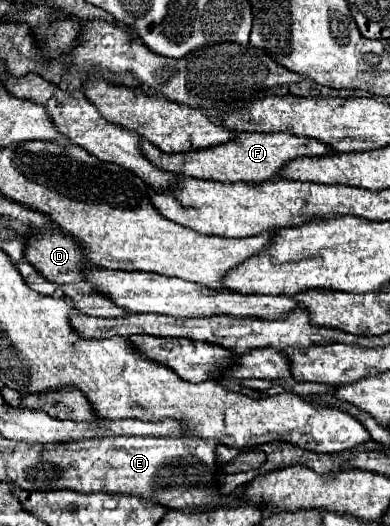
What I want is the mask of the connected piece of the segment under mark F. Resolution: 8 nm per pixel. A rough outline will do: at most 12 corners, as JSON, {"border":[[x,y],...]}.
{"border":[[238,133],[228,145],[162,153],[160,169],[220,183],[274,179],[288,161],[336,151],[290,133]]}

